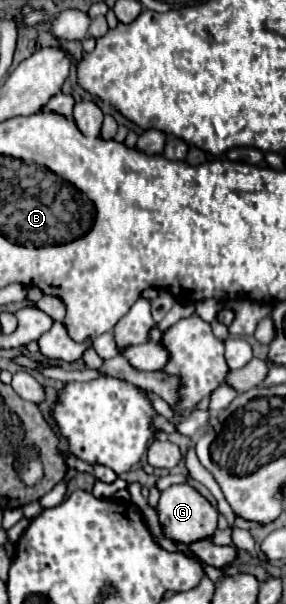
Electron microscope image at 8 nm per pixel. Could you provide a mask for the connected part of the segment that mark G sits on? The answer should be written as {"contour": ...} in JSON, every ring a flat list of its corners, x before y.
{"contour":[[172,485,166,491,162,491,160,501,156,505,158,513,158,523,162,527,162,533,166,539,172,543,182,543,182,545,192,545,200,539,208,539,216,531,216,521,218,521,218,511,192,487,192,485]]}

